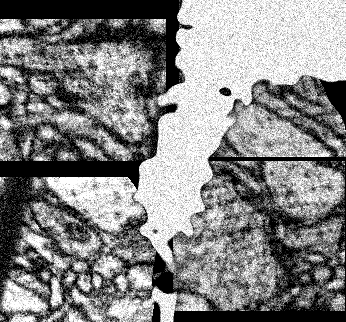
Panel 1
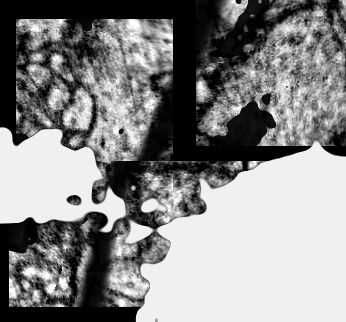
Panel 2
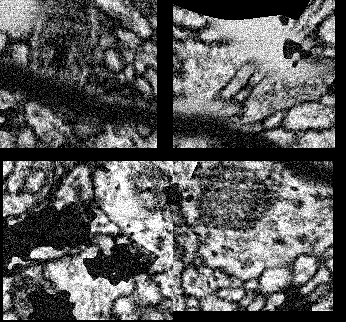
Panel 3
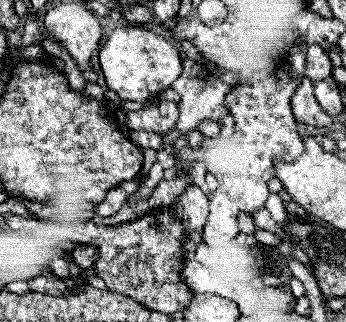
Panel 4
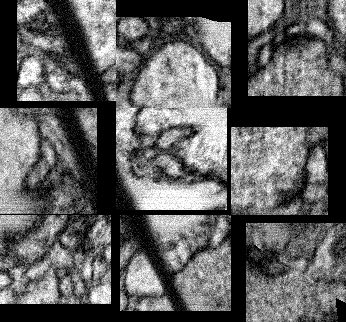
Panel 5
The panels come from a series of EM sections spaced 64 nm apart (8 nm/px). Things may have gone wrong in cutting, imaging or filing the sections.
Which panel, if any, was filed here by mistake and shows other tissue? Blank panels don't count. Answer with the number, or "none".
3

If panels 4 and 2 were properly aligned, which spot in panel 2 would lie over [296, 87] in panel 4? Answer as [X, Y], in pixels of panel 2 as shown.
[87, 84]

